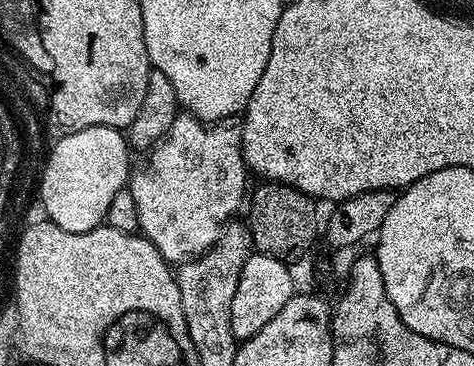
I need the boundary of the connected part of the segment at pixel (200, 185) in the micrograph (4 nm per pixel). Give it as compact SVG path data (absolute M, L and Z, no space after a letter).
M180 113L176 115L173 125L169 129L169 133L150 148L149 154L151 154L151 156L148 157L147 164L145 164L139 172L136 170L134 174L130 176L129 189L133 193L133 201L137 201L139 231L143 238L150 241L151 244L167 258L168 263L172 265L182 265L189 259L197 259L203 256L210 247L215 246L219 236L223 233L223 228L238 216L235 214L238 213L239 206L241 206L242 203L244 206L245 196L248 194L247 179L249 180L249 172L247 170L247 163L243 159L243 128L236 124L234 127L233 124L234 122L231 121L215 121L210 123L196 119L195 116L190 113Z

